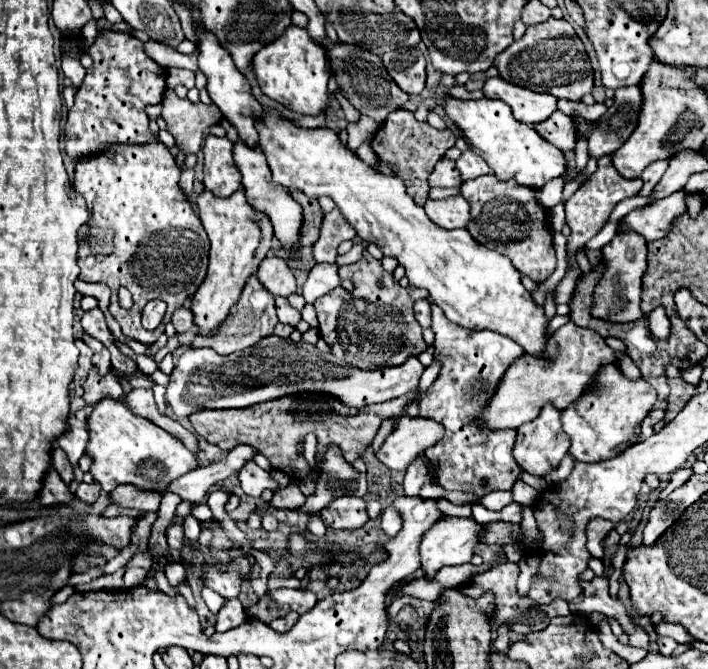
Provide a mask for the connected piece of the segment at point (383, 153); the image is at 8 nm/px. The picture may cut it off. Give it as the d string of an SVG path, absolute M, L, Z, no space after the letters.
M392 111L382 125L382 129L372 139L372 151L378 159L388 163L392 167L392 173L400 179L404 179L408 195L416 201L416 205L424 205L428 199L428 175L432 173L434 165L444 157L444 153L454 147L456 137L450 129L438 131L430 127L428 123L418 123L414 119L412 111Z

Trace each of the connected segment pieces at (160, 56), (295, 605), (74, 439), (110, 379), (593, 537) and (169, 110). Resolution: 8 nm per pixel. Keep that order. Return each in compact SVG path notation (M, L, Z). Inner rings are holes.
M146 41L144 49L148 51L148 55L152 55L152 61L160 63L166 69L184 67L184 69L190 69L190 71L198 71L196 55L182 55L176 49L168 47L164 43L156 43L156 41Z
M276 589L268 591L254 607L250 607L250 617L260 619L262 623L274 621L274 617L286 617L290 611L306 613L316 605L318 597L312 591L302 589Z
M70 421L70 431L68 435L62 435L62 439L56 441L56 445L60 449L64 449L68 453L68 459L72 465L78 463L78 459L84 455L86 445L88 445L88 429L82 427L76 421Z
M96 371L88 373L88 379L84 381L84 401L88 405L96 405L100 399L110 397L110 399L120 399L124 395L122 385L114 381L114 375L108 373L106 377L100 377Z
M592 519L588 523L588 543L586 543L586 547L588 547L588 551L590 551L592 557L598 557L598 559L604 557L604 547L600 543L602 543L602 539L612 529L614 529L614 523L610 523L606 519Z
M166 89L162 119L168 123L168 131L174 135L176 147L184 149L184 153L196 153L204 143L206 129L220 123L222 115L214 103L192 103L188 99L180 99L174 89Z

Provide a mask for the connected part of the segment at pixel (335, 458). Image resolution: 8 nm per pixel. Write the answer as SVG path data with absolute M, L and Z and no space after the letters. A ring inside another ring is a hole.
M330 445L320 459L320 477L313 496L307 497L304 511L318 513L330 499L338 497L364 497L366 495L366 473L356 471L336 445Z

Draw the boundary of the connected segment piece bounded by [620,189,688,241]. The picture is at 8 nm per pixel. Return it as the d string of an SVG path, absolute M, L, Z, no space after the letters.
M680 189L666 199L660 199L642 209L634 209L622 219L620 227L630 227L648 241L662 239L670 233L670 227L678 215L686 213L686 195L688 191Z

